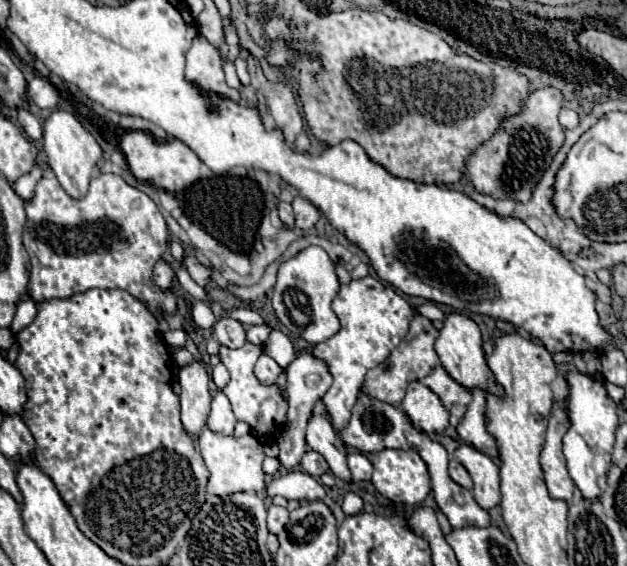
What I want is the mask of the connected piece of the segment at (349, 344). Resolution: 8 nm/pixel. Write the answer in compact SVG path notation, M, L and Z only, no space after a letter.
M374 276L352 280L350 284L340 284L340 290L332 300L332 310L340 320L340 330L326 342L316 344L314 352L316 356L324 356L324 360L328 360L334 378L332 388L324 394L322 402L326 404L332 416L334 430L338 432L340 428L344 428L344 424L348 424L352 404L362 392L366 372L382 364L388 354L402 342L414 310L402 296L394 292L394 288L388 288Z

